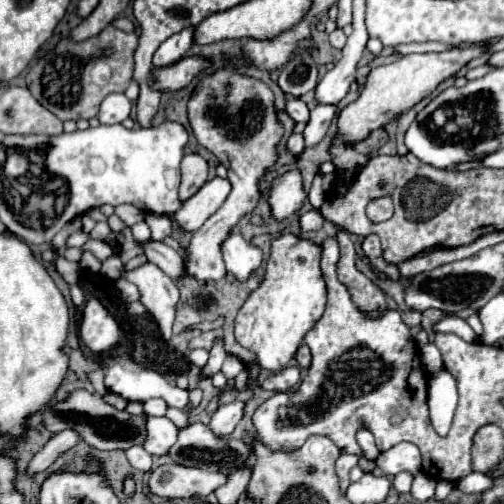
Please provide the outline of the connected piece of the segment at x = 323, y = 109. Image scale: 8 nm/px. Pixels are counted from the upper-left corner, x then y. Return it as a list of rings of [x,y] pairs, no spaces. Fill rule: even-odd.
[[[318,104],[318,106],[310,112],[310,120],[308,120],[306,128],[304,128],[306,148],[316,146],[316,144],[324,138],[326,130],[328,130],[334,114],[336,114],[336,110],[338,110],[336,104]]]

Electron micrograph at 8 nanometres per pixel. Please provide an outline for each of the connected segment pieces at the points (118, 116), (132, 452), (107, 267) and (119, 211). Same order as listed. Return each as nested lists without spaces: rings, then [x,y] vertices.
[[[108,94],[100,104],[98,120],[100,124],[120,124],[130,116],[130,108],[132,104],[124,94]]]
[[[134,446],[130,450],[126,450],[126,456],[130,460],[130,464],[142,472],[148,472],[152,468],[152,456],[148,452],[142,452],[140,446]]]
[[[110,256],[110,258],[102,264],[102,268],[100,268],[100,272],[102,272],[104,276],[108,276],[110,280],[118,280],[118,276],[122,274],[122,270],[124,270],[124,264],[122,264],[122,260],[120,260],[118,256]]]
[[[120,204],[120,206],[116,206],[116,208],[114,208],[114,214],[116,214],[124,224],[128,224],[128,226],[134,226],[136,222],[144,220],[144,212],[138,210],[138,208],[134,208],[134,206],[130,206],[130,204]]]

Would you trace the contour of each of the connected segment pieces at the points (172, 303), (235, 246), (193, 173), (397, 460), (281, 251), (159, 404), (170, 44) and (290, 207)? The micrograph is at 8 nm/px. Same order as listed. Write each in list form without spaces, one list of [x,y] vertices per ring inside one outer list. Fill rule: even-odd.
[[[148,262],[140,268],[124,272],[124,278],[138,286],[140,302],[152,312],[156,318],[164,340],[172,336],[172,324],[176,318],[176,304],[180,300],[178,286],[172,278],[168,278],[156,264]]]
[[[230,234],[224,240],[222,256],[228,272],[240,282],[246,282],[262,264],[262,250],[252,242],[246,242],[240,234]]]
[[[186,154],[182,158],[182,182],[180,182],[180,200],[186,202],[190,196],[194,196],[208,178],[208,164],[198,154]]]
[[[400,442],[390,450],[380,452],[376,456],[376,462],[380,472],[384,472],[386,476],[396,476],[402,470],[408,470],[410,474],[418,474],[422,468],[420,450],[410,442]]]
[[[280,234],[270,244],[264,282],[250,294],[236,316],[236,340],[254,350],[258,364],[278,372],[288,366],[302,344],[304,334],[314,328],[326,308],[326,282],[320,268],[322,246],[296,234]]]
[[[146,400],[144,402],[144,412],[148,416],[166,416],[168,404],[164,400]]]
[[[184,28],[182,32],[170,36],[166,42],[160,44],[160,48],[154,52],[152,64],[154,66],[170,66],[176,60],[180,60],[186,50],[194,44],[194,28]]]
[[[290,170],[284,176],[276,178],[272,184],[270,192],[270,206],[272,206],[272,216],[282,220],[288,218],[290,214],[298,212],[302,208],[302,202],[306,198],[306,192],[302,188],[302,178],[298,170]]]

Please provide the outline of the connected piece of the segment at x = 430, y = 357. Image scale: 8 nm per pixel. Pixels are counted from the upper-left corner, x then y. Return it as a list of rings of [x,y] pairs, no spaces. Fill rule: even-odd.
[[[433,342],[427,343],[420,349],[422,368],[427,373],[434,374],[443,368],[440,351]]]

